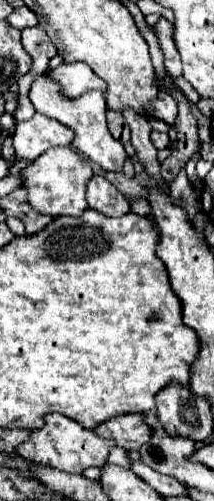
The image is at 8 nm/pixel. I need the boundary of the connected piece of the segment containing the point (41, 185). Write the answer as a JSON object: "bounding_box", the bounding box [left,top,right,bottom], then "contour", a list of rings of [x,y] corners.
{"bounding_box":[22,148,94,216],"contour":[[[52,148],[44,152],[40,158],[36,158],[30,166],[22,170],[24,174],[24,188],[28,190],[30,196],[30,206],[38,208],[42,214],[52,214],[52,216],[78,216],[82,214],[88,204],[86,204],[86,184],[94,176],[92,166],[86,158],[82,158],[74,148]]]}

